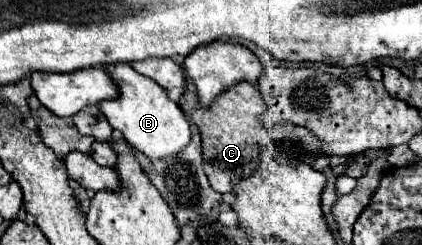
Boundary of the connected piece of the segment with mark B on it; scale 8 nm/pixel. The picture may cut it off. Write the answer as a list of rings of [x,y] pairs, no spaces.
[[[130,63],[106,65],[104,69],[116,83],[118,97],[102,101],[102,103],[98,103],[98,107],[106,115],[108,123],[114,129],[118,129],[134,149],[142,151],[144,155],[148,155],[148,159],[154,161],[154,159],[164,159],[164,157],[176,155],[178,151],[182,151],[188,145],[190,123],[188,123],[186,115],[182,113],[182,109],[172,99],[168,99],[166,91],[162,87],[158,87],[156,81],[152,81],[144,75],[138,75]]]

